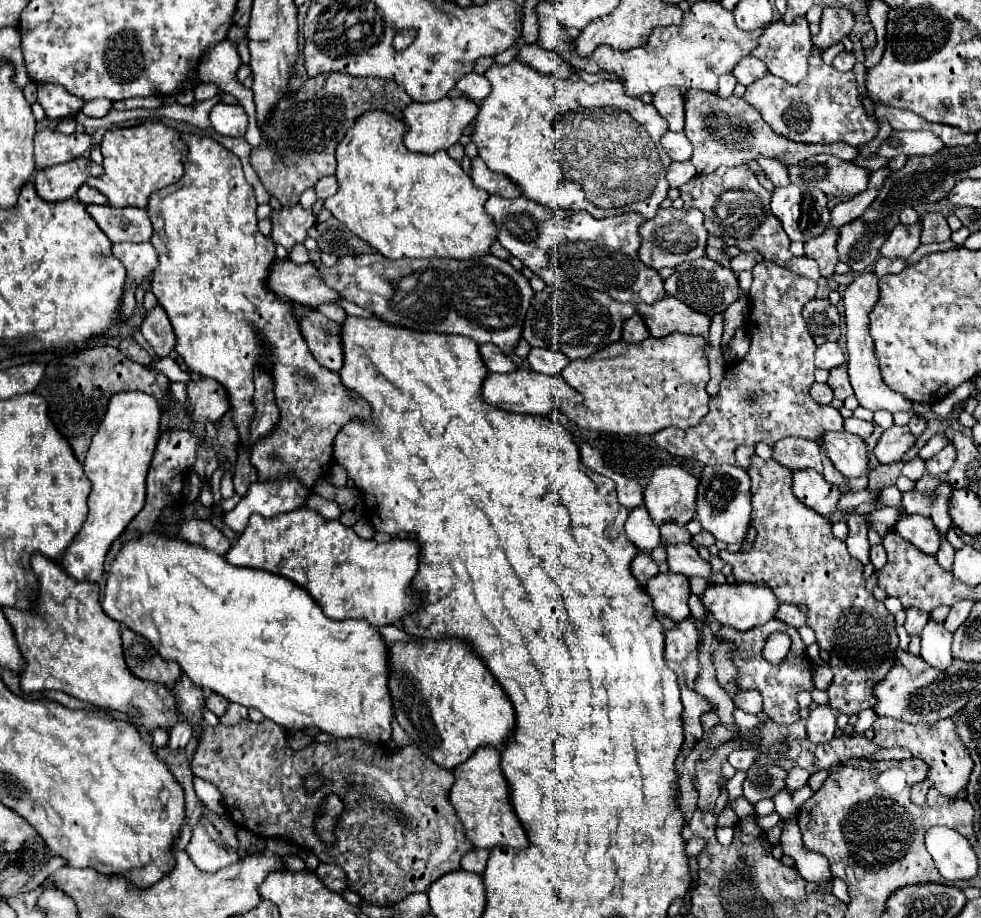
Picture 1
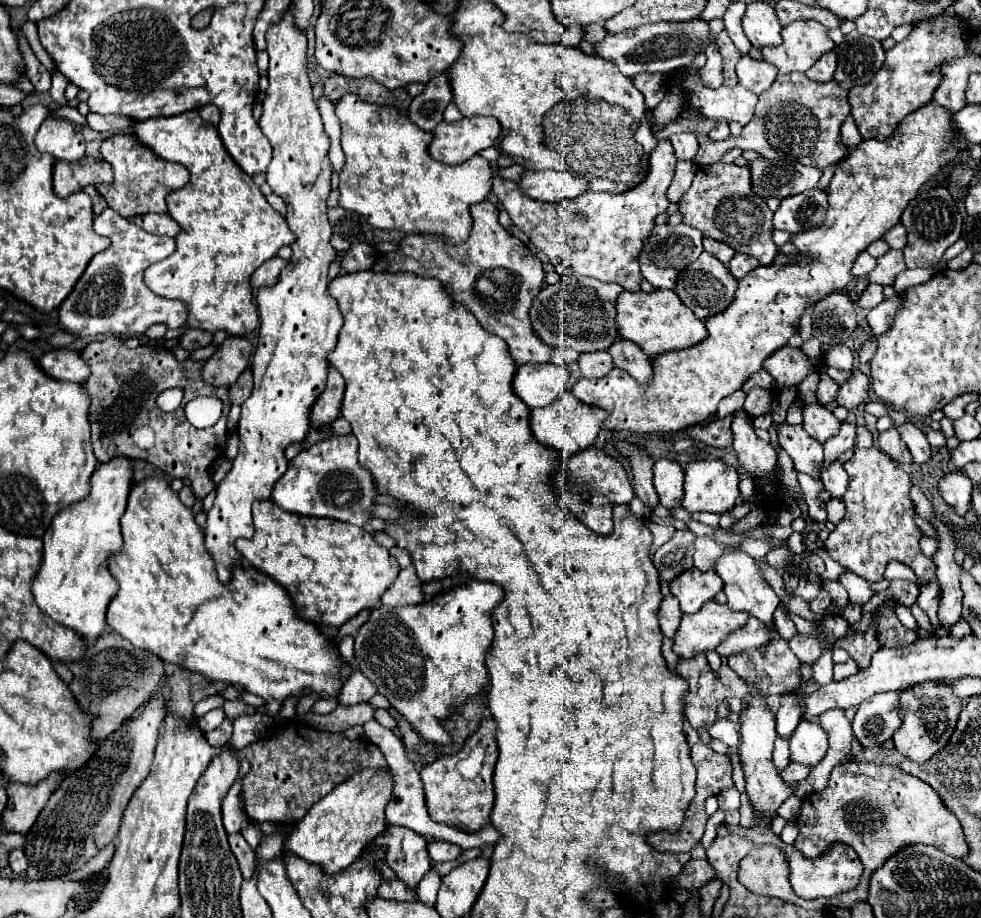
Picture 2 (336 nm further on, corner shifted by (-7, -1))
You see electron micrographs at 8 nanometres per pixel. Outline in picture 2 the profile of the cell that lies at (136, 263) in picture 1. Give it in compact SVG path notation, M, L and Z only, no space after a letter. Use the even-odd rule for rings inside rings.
M110 208L94 218L94 230L96 234L110 238L110 246L92 256L84 274L72 288L70 298L62 302L60 326L80 338L94 338L104 334L142 336L156 322L164 322L168 328L186 324L188 308L182 300L158 296L144 284L144 270L174 252L174 238L150 234Z

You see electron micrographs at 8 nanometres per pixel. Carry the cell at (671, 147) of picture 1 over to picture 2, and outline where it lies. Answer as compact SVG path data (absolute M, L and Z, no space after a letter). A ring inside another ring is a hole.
M688 132L674 134L674 136L670 136L670 142L674 146L678 160L694 160L694 156L698 152L698 138L694 134L688 134Z

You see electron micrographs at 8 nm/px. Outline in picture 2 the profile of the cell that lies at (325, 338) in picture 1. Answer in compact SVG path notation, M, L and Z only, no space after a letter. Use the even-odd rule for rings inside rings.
M330 366L326 388L324 388L322 396L318 396L314 406L310 408L310 426L312 428L324 428L340 416L342 394L344 394L344 378L338 376L336 370Z

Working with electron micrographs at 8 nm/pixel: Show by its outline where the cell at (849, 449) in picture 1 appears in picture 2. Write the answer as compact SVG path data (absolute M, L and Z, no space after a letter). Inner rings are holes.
M820 402L804 404L802 416L804 416L802 428L822 444L840 430L840 422L836 420L836 416L832 412L828 412Z

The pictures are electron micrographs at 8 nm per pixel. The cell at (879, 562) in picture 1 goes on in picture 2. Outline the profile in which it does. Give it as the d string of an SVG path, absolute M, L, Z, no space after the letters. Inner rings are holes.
M894 580L894 582L890 582L890 588L888 588L888 598L894 598L896 602L900 602L906 608L916 604L918 594L920 594L918 584L904 582L904 580Z

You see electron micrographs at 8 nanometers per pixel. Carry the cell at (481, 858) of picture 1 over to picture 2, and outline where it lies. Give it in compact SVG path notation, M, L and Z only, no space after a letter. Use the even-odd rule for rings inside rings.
M434 840L434 842L428 844L428 854L430 854L430 858L432 858L434 862L450 862L450 860L454 860L460 852L462 852L462 848L454 846L454 844L450 844L450 842L438 842L438 840Z

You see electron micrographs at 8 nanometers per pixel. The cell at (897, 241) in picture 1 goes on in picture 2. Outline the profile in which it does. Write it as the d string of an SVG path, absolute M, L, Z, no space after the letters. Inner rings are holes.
M890 250L878 260L878 266L868 274L868 282L880 284L880 286L892 286L896 276L906 270L906 264L902 260L900 250Z

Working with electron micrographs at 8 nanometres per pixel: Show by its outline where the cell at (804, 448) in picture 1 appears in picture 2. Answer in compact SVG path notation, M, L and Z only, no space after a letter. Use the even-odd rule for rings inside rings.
M836 460L832 462L822 474L820 474L820 480L824 484L824 490L830 492L832 498L842 498L844 492L848 490L848 474L846 470L842 468L842 464Z

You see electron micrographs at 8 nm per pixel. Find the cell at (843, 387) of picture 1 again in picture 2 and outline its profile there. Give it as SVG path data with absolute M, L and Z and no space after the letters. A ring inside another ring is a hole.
M854 370L850 380L846 380L840 390L838 390L838 406L844 406L846 410L852 410L852 408L858 408L866 398L868 398L868 376L862 374L860 370Z

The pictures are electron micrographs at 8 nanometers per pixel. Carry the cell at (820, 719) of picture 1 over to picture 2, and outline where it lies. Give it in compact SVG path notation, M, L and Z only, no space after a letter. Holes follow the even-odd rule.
M802 720L790 736L790 762L816 766L828 750L828 736L816 722Z

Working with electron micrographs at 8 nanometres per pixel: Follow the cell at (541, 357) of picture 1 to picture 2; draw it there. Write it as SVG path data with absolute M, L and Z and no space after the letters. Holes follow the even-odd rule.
M590 352L590 354L580 354L578 360L580 372L584 378L602 378L610 370L614 370L614 362L608 352Z

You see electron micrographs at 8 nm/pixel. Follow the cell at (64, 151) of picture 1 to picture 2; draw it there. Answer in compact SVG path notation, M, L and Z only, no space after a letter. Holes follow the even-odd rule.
M48 116L42 122L42 126L40 126L38 134L36 134L36 148L40 152L52 154L56 160L80 160L84 156L84 138L82 138L82 134L76 130L76 126L72 122Z

